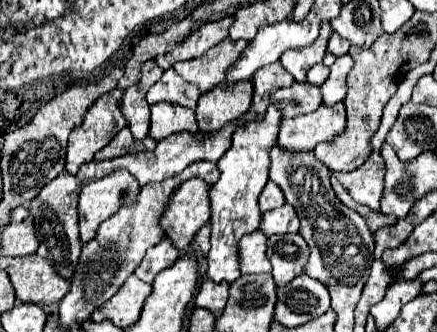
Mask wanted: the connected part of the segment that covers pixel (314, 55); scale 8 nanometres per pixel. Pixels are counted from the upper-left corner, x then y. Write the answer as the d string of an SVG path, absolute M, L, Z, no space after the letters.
M324 21L322 27L320 27L318 39L316 39L310 47L304 47L304 49L288 49L288 51L280 57L282 65L294 75L296 81L300 81L300 83L306 81L308 69L324 59L326 45L328 45L328 39L330 39L332 33L334 33L334 31L332 31L330 23Z

